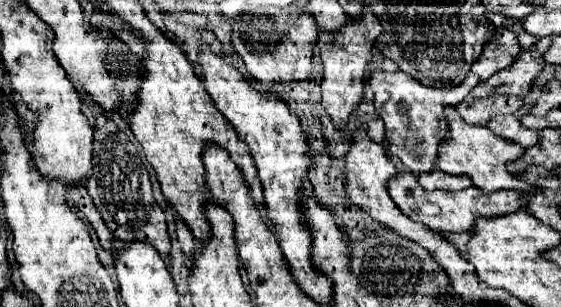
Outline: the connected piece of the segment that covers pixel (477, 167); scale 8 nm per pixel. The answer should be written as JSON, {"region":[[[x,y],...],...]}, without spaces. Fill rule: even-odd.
{"region":[[[448,107],[446,109],[448,117],[448,127],[452,133],[452,139],[446,141],[440,147],[440,159],[436,161],[436,169],[450,173],[450,175],[468,175],[472,183],[482,189],[482,191],[500,191],[500,189],[516,189],[516,191],[536,191],[534,185],[524,183],[516,175],[512,175],[506,169],[508,161],[516,161],[524,155],[524,149],[518,143],[512,143],[510,139],[504,139],[490,131],[488,127],[478,127],[478,125],[468,125],[464,119],[460,119],[458,111]]]}

